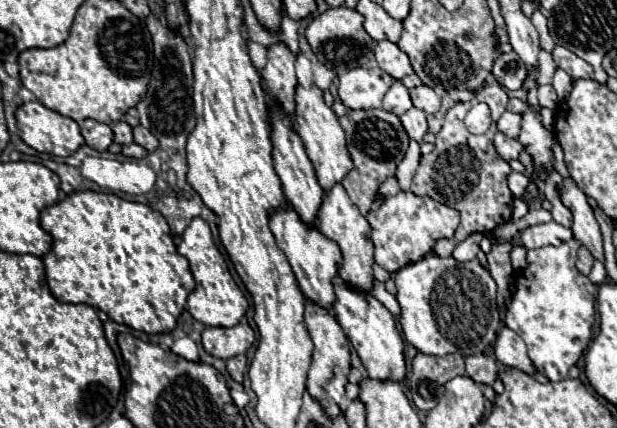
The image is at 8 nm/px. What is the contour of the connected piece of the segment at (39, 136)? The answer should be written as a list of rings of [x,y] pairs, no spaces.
[[[40,101],[22,103],[16,109],[16,121],[22,141],[40,153],[68,157],[84,145],[78,123],[44,107]]]

